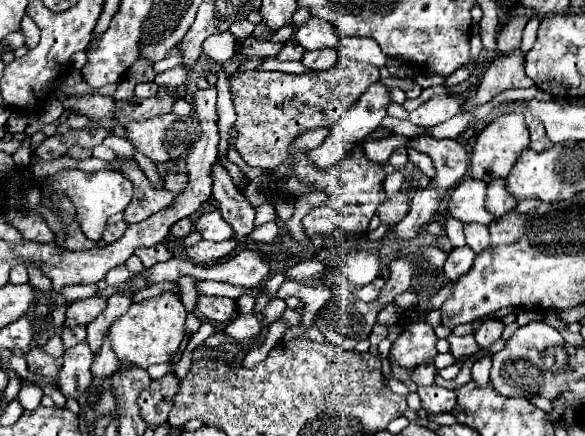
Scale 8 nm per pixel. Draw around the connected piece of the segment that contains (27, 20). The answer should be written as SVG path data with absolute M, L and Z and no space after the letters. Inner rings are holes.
M24 16L22 22L20 22L20 28L22 28L24 36L26 36L26 46L28 48L34 48L38 44L38 28L32 22L32 18L30 16Z

